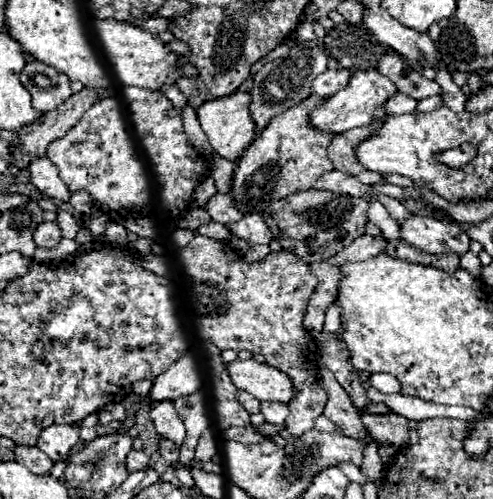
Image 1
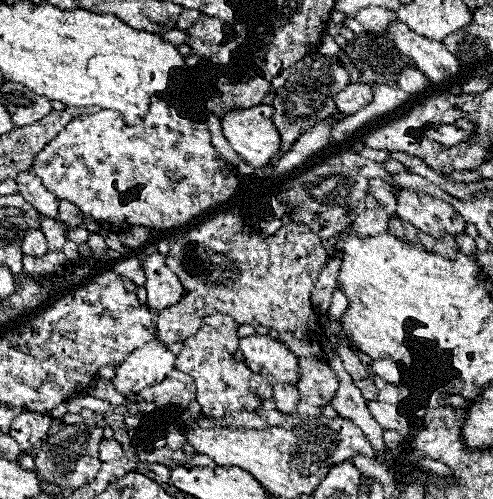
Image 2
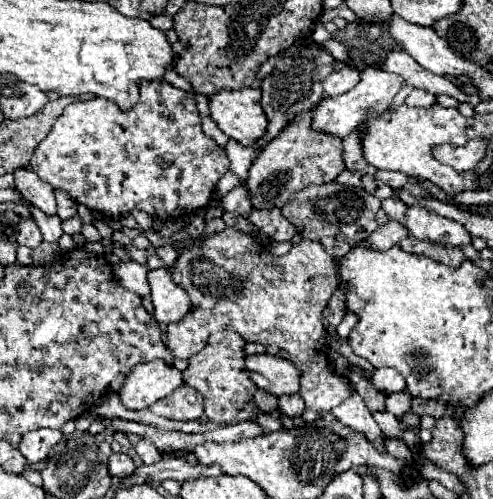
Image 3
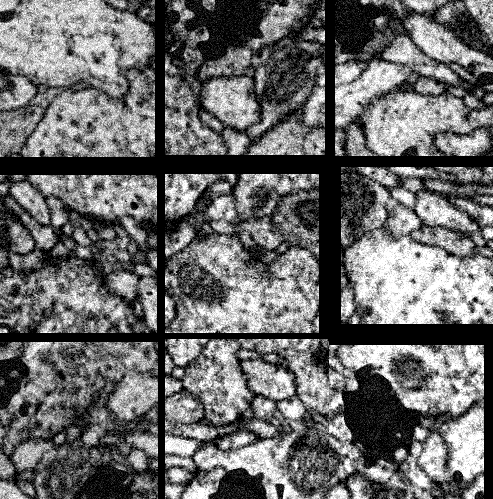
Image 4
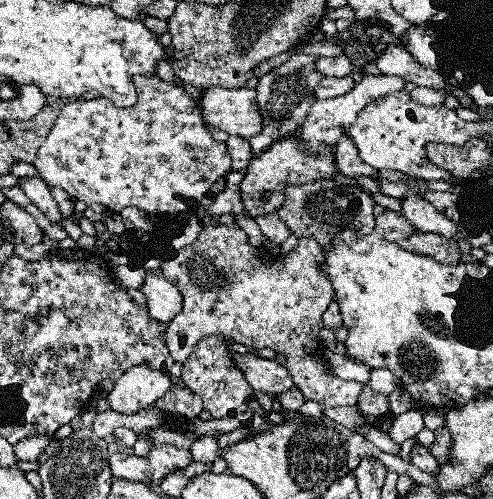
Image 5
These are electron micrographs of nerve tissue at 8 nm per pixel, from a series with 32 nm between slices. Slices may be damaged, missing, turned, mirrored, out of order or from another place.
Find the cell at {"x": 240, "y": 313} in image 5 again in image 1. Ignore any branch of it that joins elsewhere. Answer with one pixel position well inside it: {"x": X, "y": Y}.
{"x": 204, "y": 293}

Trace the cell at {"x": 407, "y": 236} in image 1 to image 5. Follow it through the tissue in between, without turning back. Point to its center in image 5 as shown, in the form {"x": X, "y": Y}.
{"x": 427, "y": 219}

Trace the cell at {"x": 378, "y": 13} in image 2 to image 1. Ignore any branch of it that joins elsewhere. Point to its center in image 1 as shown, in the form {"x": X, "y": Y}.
{"x": 353, "y": 12}

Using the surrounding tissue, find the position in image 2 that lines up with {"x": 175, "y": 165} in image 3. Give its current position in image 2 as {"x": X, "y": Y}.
{"x": 185, "y": 181}

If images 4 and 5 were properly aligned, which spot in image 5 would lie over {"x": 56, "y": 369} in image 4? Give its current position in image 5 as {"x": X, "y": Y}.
{"x": 63, "y": 360}

